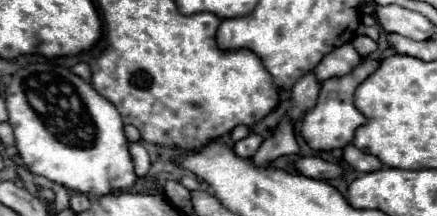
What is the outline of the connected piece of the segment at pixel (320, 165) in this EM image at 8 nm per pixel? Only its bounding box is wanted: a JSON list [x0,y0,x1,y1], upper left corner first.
[294,156,342,180]

